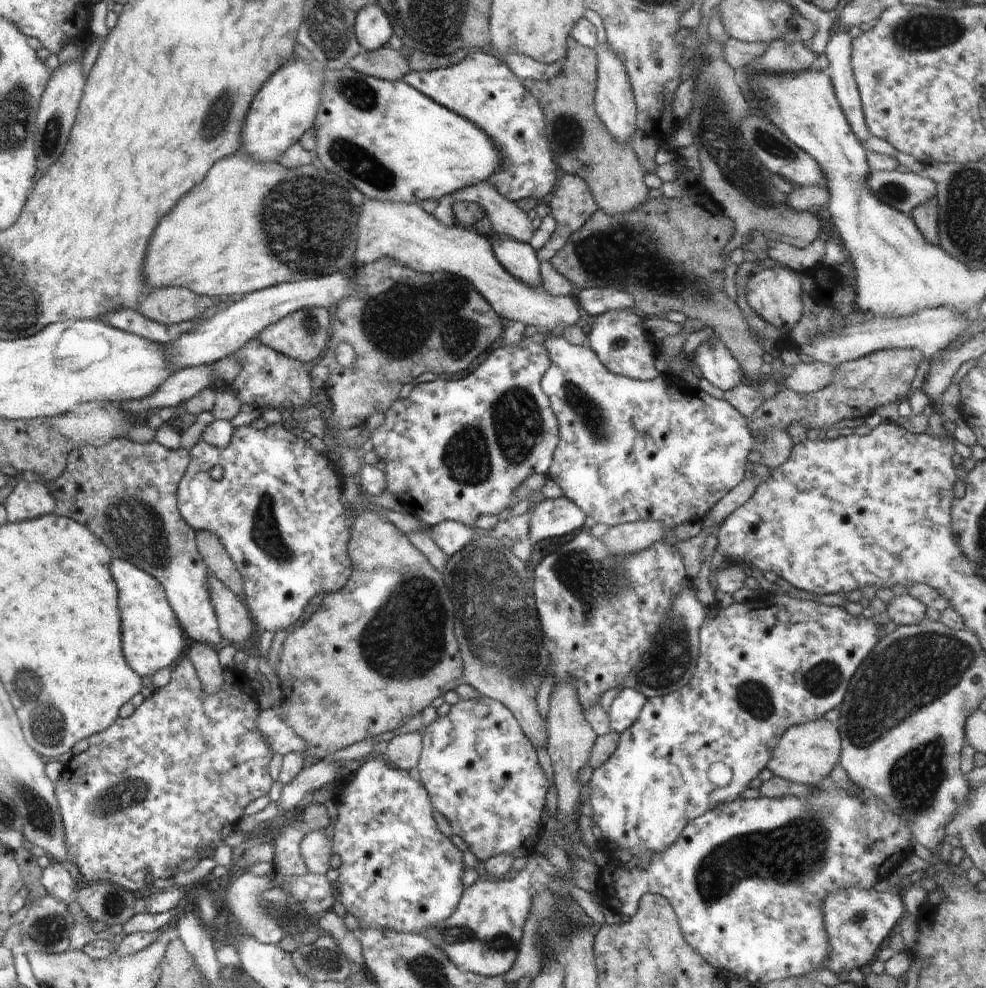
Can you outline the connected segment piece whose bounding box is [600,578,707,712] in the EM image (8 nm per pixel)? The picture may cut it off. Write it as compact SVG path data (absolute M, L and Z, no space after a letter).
M685 579L680 592L676 592L676 598L672 598L666 620L664 624L660 624L660 632L656 632L656 636L652 638L652 648L640 656L639 664L632 668L632 672L628 672L619 688L610 688L602 695L600 702L606 712L610 710L612 701L624 687L640 692L646 699L652 699L664 697L690 683L699 656L698 630L707 612L703 605L694 593L691 579Z

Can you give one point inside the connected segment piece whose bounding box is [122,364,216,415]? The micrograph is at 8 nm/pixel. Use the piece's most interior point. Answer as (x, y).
(184, 384)

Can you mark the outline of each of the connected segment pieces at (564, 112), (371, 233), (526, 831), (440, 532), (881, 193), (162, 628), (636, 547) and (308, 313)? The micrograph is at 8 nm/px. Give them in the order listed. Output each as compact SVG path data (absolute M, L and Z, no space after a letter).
M570 37L564 68L560 74L556 74L554 78L548 78L548 80L527 79L521 84L545 109L544 120L548 144L550 144L552 152L556 154L556 164L560 166L562 173L569 173L584 180L590 188L598 209L608 216L618 216L618 214L634 212L636 208L640 208L640 204L646 204L644 200L649 197L649 190L644 184L645 172L642 171L629 144L616 144L616 140L612 140L612 136L608 134L608 130L596 113L596 108L593 108L597 82L598 52L594 48L582 46Z
M364 198L360 204L356 234L354 260L358 267L372 264L382 256L390 256L398 264L420 272L446 272L453 278L460 276L468 280L501 318L536 326L539 331L551 331L559 323L566 326L579 323L580 306L572 295L554 296L542 283L528 284L512 276L492 254L488 238L453 221L449 225L442 224L433 215L426 214L418 203L398 204Z
M484 696L469 700L460 699L450 708L450 712L446 716L438 717L426 726L422 735L422 751L417 767L420 773L419 780L430 796L431 806L448 820L454 833L454 840L471 850L478 861L485 862L500 854L508 854L513 859L522 856L530 857L533 854L536 836L542 828L542 812L546 810L547 779L539 764L537 751L524 736L520 724L512 716L512 712L504 707L504 704Z
M448 520L430 528L429 534L440 550L450 557L472 544L477 532L477 529L462 522Z
M871 169L868 172L868 190L884 204L907 216L911 216L926 200L932 200L937 192L932 180L916 173Z
M114 560L111 562L110 571L114 578L118 590L118 606L120 606L120 620L122 620L122 652L128 662L128 666L138 673L139 676L152 676L162 668L168 668L182 652L182 648L187 648L189 640L182 636L178 617L174 616L175 610L171 608L167 600L166 590L160 582L152 577L150 573L143 569L136 568L134 564L124 560Z
M644 520L644 522L612 526L600 540L606 544L606 548L612 556L616 554L616 556L626 558L630 554L648 550L652 544L656 544L668 534L673 534L673 530L664 528L656 520Z
M322 307L300 308L299 311L292 312L284 316L282 320L270 324L259 334L260 342L266 344L268 348L276 350L299 362L310 362L322 355L329 341L332 315L328 309Z

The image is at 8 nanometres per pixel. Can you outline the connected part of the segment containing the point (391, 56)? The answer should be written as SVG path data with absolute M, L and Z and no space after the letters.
M387 45L376 50L364 49L350 58L348 65L360 74L388 81L403 81L404 74L411 70L402 54Z

